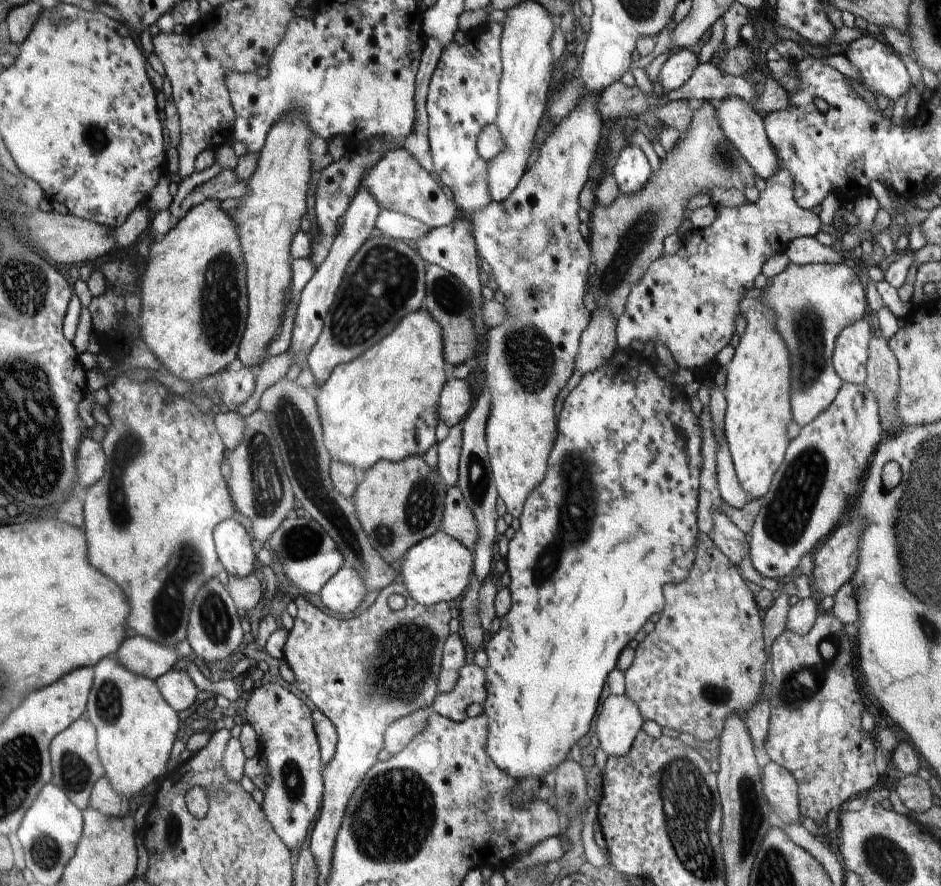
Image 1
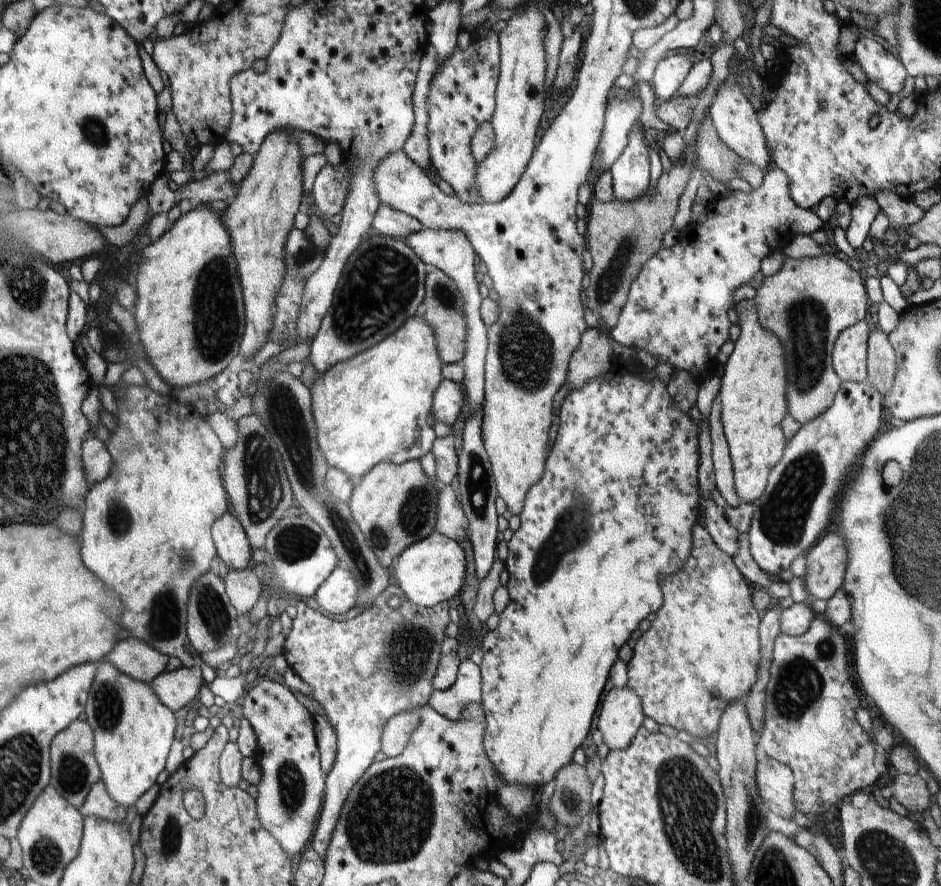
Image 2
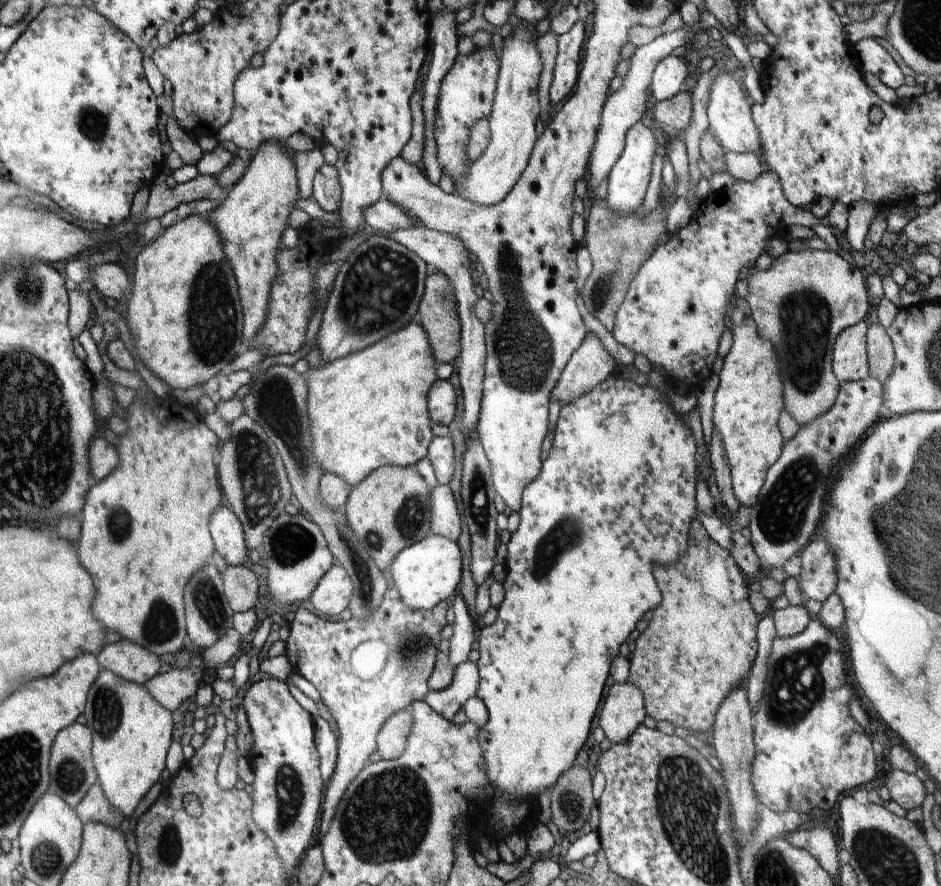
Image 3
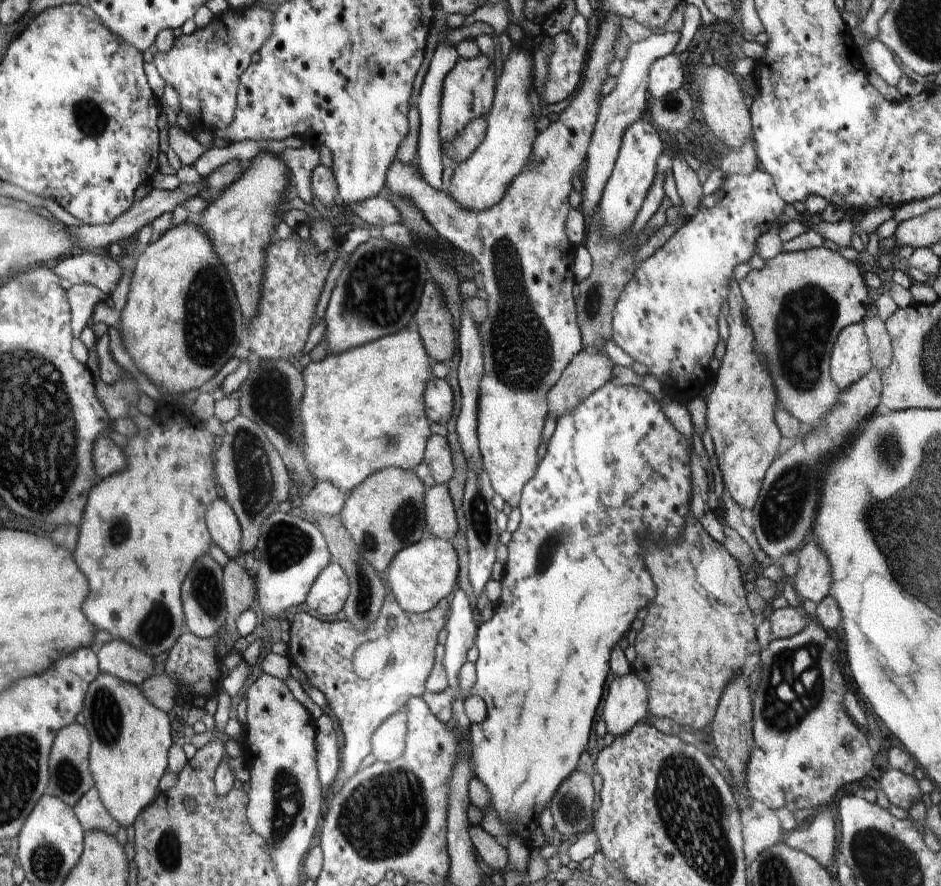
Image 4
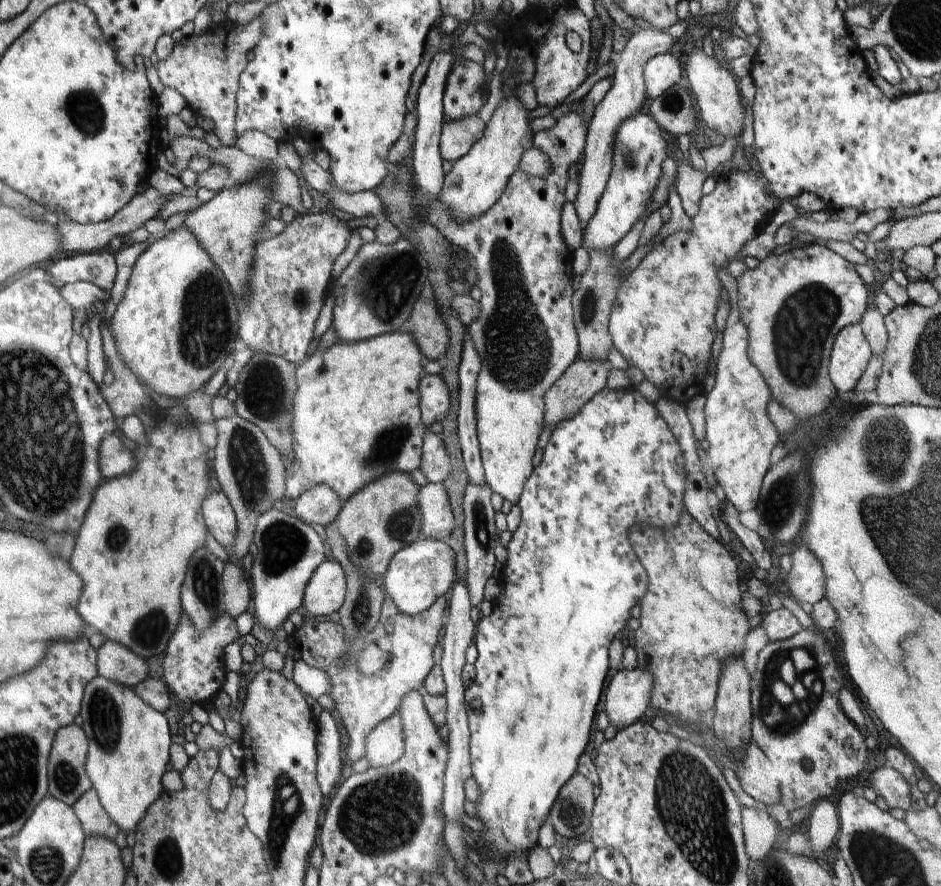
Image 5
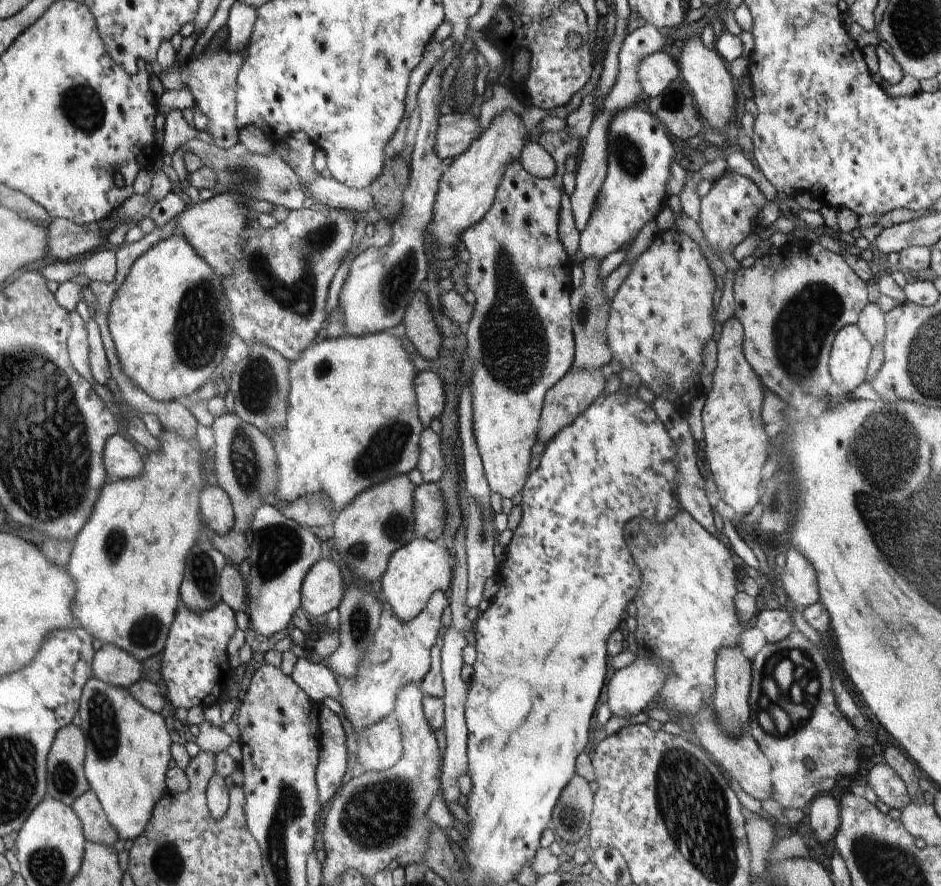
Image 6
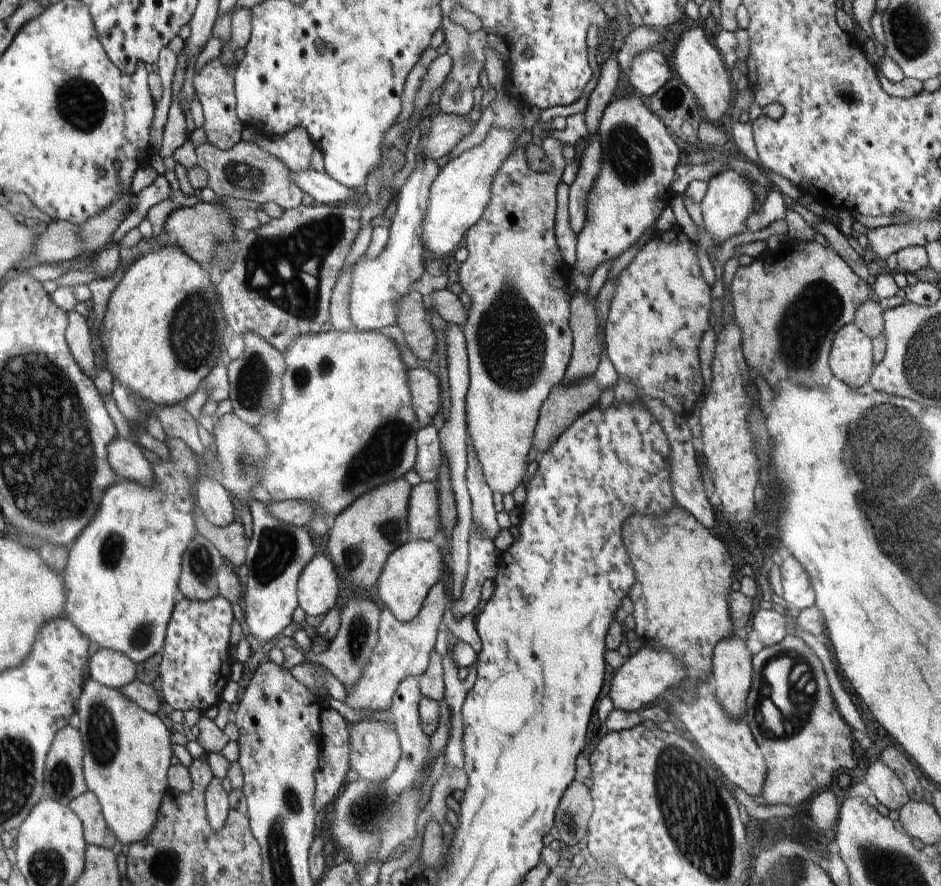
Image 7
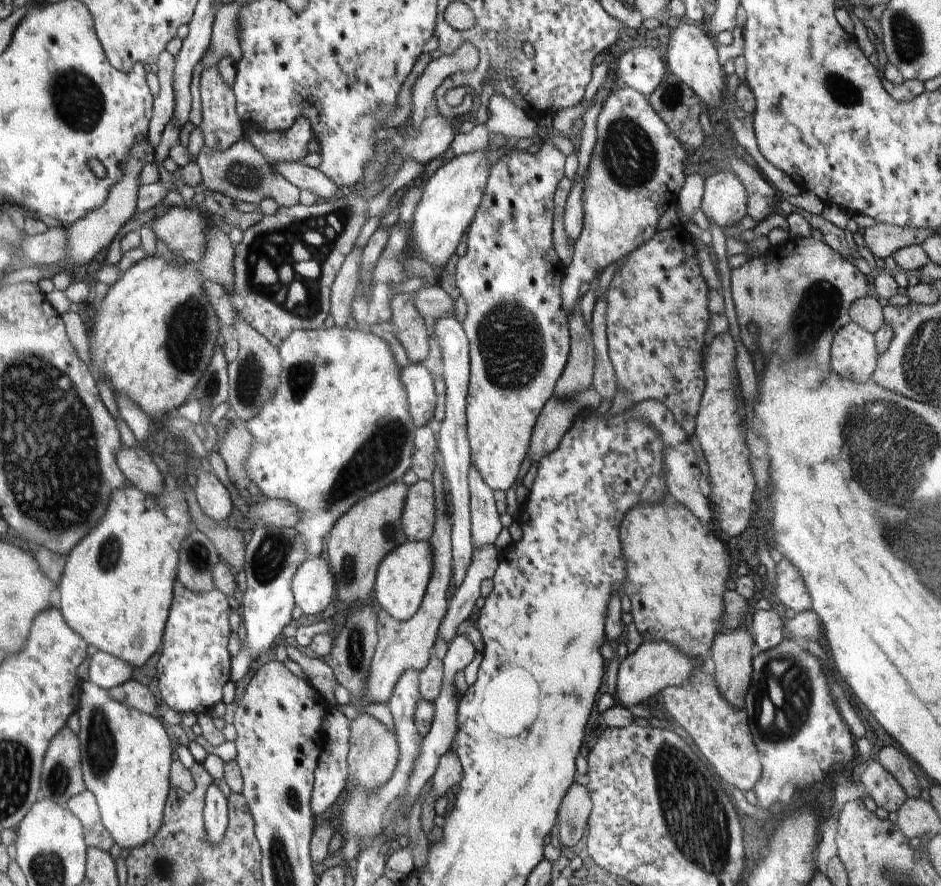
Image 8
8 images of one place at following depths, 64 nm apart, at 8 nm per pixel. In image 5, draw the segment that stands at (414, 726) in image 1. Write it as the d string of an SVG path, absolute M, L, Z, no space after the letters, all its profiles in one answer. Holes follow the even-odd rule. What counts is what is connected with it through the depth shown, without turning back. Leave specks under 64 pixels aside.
M400 714L380 722L366 736L366 758L372 770L382 770L404 756L404 724Z

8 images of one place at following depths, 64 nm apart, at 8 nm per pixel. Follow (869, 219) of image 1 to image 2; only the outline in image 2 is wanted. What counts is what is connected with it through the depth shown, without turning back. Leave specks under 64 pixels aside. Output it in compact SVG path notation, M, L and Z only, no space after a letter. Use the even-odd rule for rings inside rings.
M861 197L855 201L852 208L852 222L846 232L848 242L856 251L863 250L863 243L869 238L872 222L879 214L879 205L874 197Z

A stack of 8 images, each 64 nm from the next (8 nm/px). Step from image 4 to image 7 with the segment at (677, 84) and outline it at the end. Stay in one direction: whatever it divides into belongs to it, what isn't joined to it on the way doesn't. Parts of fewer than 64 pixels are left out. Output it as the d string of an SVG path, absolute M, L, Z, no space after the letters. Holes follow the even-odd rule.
M649 50L636 54L630 62L628 76L623 77L630 89L625 89L622 98L610 101L600 119L602 170L588 194L586 224L577 235L576 264L572 267L586 277L590 277L600 264L632 248L646 230L655 227L658 216L677 194L670 184L676 178L676 166L681 164L680 148L662 120L632 93L638 90L640 94L652 96L673 74L662 52Z

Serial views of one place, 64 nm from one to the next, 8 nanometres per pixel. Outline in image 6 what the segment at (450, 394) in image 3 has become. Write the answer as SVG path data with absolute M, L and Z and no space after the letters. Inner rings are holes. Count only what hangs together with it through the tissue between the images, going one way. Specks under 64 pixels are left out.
M418 371L414 378L416 404L420 422L424 430L420 433L420 456L417 469L422 474L424 483L437 483L444 476L444 454L442 440L430 428L433 420L438 420L446 406L444 384L433 371Z

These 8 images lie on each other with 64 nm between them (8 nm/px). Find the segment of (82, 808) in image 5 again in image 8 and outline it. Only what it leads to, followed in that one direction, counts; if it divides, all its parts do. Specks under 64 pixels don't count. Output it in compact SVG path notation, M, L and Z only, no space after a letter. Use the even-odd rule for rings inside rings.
M86 789L82 794L71 796L65 808L70 810L82 823L87 846L109 852L115 844L114 838L110 836L110 832L102 824L99 806L94 794Z

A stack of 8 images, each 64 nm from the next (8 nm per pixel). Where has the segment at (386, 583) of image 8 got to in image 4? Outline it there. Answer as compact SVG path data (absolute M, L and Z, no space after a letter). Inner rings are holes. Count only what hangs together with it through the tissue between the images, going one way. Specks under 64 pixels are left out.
M426 535L396 553L386 571L386 580L400 608L406 612L425 613L446 599L457 588L458 554L449 541Z

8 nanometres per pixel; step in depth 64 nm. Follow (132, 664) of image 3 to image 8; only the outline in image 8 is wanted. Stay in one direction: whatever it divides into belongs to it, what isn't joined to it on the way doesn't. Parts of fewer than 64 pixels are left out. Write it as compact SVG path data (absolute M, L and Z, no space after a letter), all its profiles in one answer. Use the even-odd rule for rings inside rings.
M97 651L88 664L89 681L100 688L110 690L132 679L133 667L122 658Z

